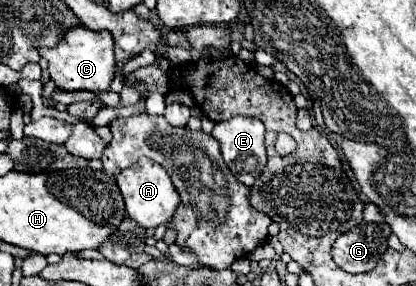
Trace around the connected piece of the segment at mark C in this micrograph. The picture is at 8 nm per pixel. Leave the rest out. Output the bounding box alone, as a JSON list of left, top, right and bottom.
[41,27,117,91]

